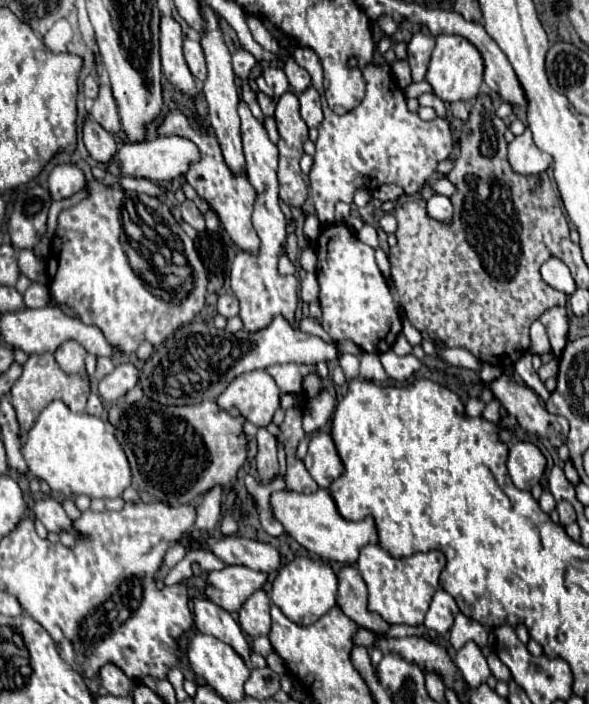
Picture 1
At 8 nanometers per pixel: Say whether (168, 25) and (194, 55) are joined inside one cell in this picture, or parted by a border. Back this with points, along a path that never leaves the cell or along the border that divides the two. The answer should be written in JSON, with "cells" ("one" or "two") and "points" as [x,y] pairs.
{"cells":"two","points":[[185,38],[183,41],[183,55],[188,63],[190,72],[192,72],[196,82],[199,84]]}

